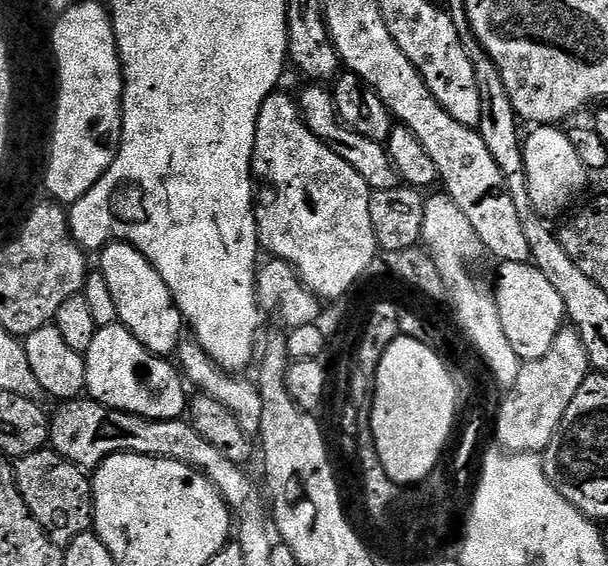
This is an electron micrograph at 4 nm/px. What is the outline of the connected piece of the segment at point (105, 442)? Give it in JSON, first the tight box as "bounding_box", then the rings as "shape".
{"bounding_box":[50,396,252,507],"shape":[[[81,396],[64,400],[50,418],[50,446],[56,453],[81,468],[95,468],[110,456],[131,452],[148,454],[152,458],[169,458],[192,466],[204,474],[214,484],[229,507],[244,506],[252,498],[252,482],[247,469],[234,464],[214,448],[207,440],[202,440],[191,422],[178,418],[143,418],[137,414],[127,414],[112,410],[94,399]]]}

